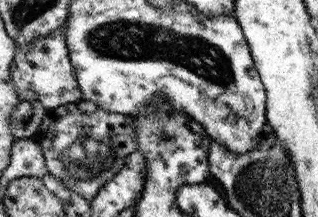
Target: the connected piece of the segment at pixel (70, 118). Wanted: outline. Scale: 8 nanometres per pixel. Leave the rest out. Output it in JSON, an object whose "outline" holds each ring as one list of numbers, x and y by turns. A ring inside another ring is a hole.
{"outline":[[86,101,67,103,57,107,42,118,35,141,45,152,50,174,91,201,123,166,125,159,137,151,138,136,134,136,133,119,120,112,109,112,98,104]]}

